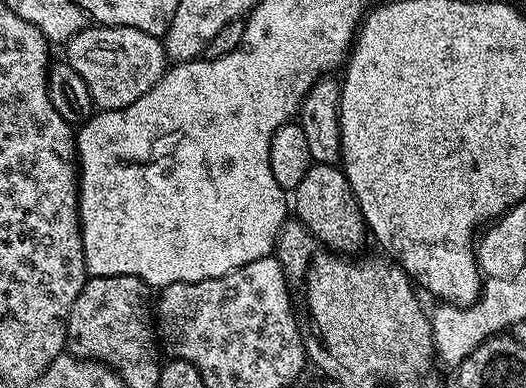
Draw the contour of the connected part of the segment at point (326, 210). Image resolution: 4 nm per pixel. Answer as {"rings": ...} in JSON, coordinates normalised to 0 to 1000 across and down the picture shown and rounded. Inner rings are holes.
{"rings":[[[591,423],[586,451],[578,451],[578,461],[570,461],[570,472],[555,490],[555,549],[565,567],[572,570],[578,588],[622,642],[644,657],[681,657],[690,649],[688,629],[700,621],[696,567],[677,523],[677,503],[662,472],[658,448],[643,425]]]}

